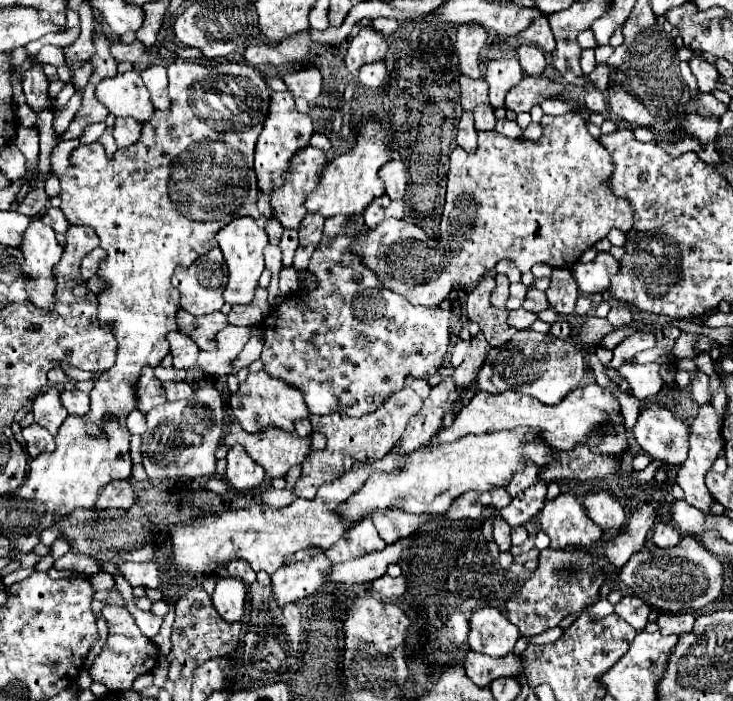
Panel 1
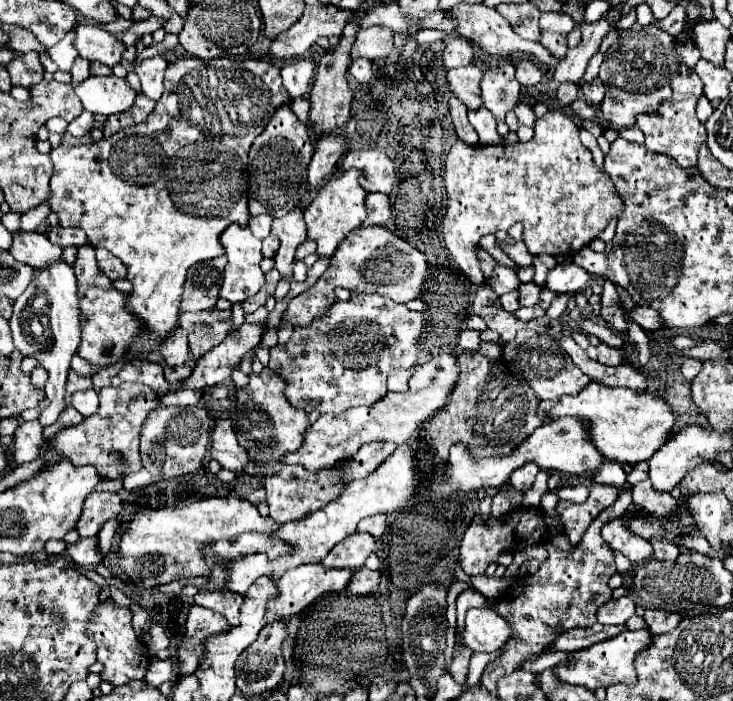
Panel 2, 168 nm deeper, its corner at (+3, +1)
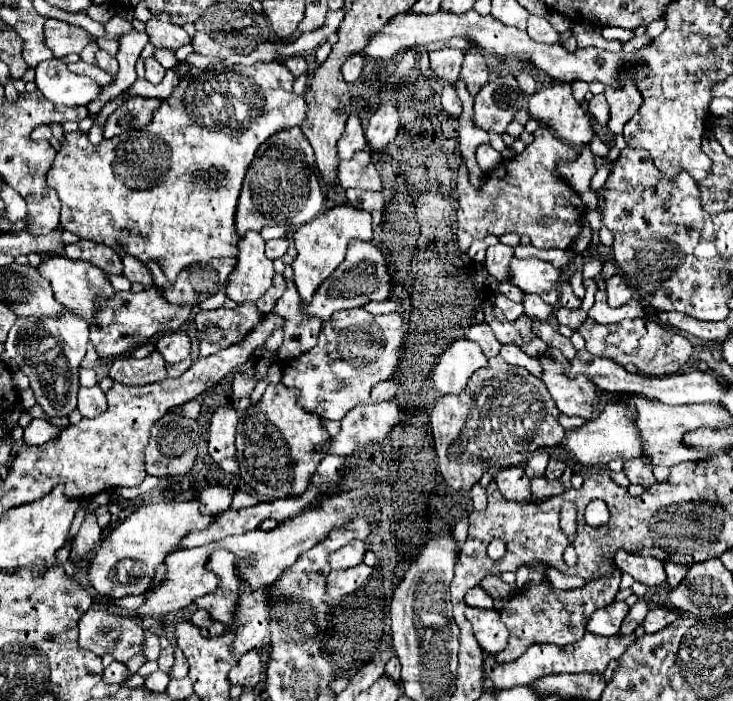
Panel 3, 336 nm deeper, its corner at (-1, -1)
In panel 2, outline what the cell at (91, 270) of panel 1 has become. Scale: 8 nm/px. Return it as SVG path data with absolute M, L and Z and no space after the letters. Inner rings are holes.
M96 248L96 262L98 262L98 268L102 270L102 274L106 274L110 280L126 276L126 266L106 248Z

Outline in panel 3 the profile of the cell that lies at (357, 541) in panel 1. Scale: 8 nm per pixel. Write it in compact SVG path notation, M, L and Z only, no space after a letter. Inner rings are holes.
M352 540L340 550L330 554L330 566L332 570L346 570L352 566L358 566L364 558L364 552L366 552L366 544L362 540Z

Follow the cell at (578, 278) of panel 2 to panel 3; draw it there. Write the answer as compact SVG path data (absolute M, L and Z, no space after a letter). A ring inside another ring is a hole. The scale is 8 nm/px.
M514 258L510 262L510 280L508 282L514 284L516 288L522 288L522 292L542 294L542 292L548 292L550 288L558 286L560 270L554 268L552 264L536 260L536 258L528 258L528 260Z

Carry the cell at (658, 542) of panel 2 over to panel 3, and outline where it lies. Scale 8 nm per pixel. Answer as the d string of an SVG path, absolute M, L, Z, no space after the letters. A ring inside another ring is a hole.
M664 562L664 568L666 568L666 574L668 574L666 584L668 584L670 588L676 588L676 586L684 580L684 576L686 576L686 568L684 568L684 566L680 566L680 564Z

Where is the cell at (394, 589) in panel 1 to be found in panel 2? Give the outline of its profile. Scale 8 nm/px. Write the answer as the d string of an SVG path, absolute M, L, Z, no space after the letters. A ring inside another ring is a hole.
M362 566L354 572L354 576L348 584L348 592L358 594L358 596L372 594L376 590L376 586L380 584L380 578L382 578L380 572L374 572L374 570L368 570L366 566Z

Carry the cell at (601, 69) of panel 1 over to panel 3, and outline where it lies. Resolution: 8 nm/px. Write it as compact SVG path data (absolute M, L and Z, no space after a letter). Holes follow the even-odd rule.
M598 94L588 102L588 112L600 128L606 128L606 124L608 124L608 102L606 102L604 94Z

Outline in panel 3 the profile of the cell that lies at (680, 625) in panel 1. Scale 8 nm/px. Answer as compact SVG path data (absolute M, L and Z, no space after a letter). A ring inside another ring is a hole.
M654 608L648 612L648 616L642 622L642 628L646 634L654 634L662 628L666 628L668 624L672 624L678 618L678 612L668 610L668 608Z

